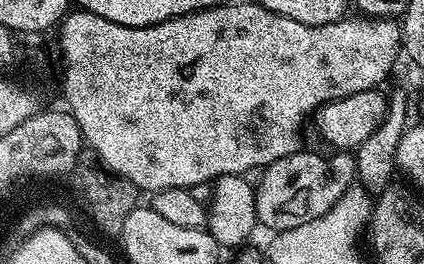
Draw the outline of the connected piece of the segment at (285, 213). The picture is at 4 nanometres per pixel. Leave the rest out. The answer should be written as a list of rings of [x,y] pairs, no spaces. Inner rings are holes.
[[[300,150],[291,156],[281,158],[277,162],[268,164],[262,169],[263,176],[254,185],[255,189],[255,219],[260,225],[275,228],[276,233],[289,230],[293,226],[305,226],[305,222],[313,222],[313,218],[321,218],[343,194],[356,183],[355,158],[350,151],[339,150],[335,156],[318,156],[315,152]]]

